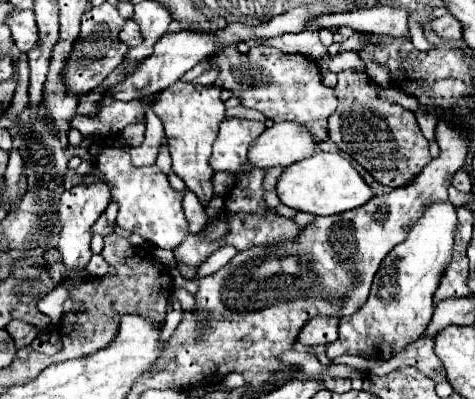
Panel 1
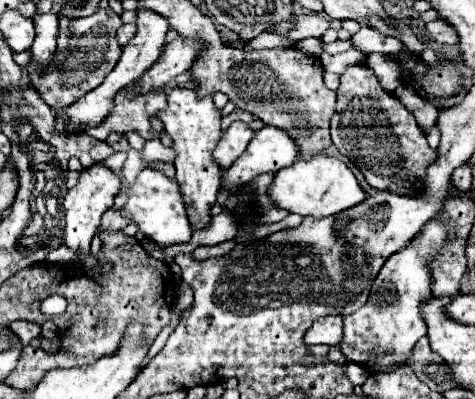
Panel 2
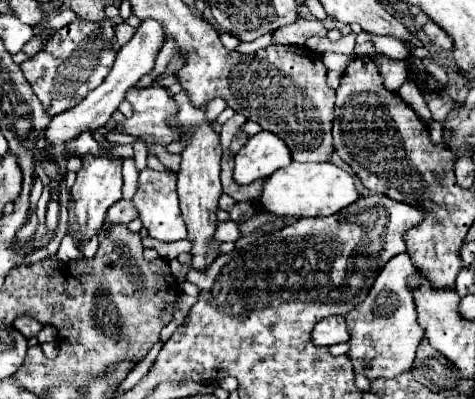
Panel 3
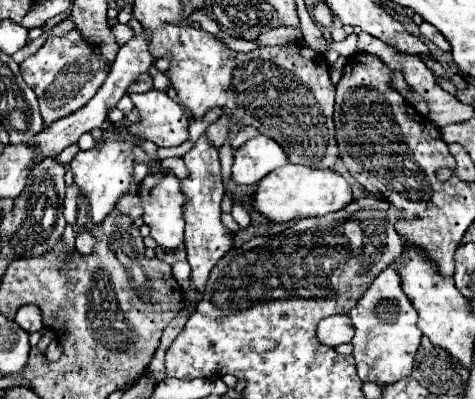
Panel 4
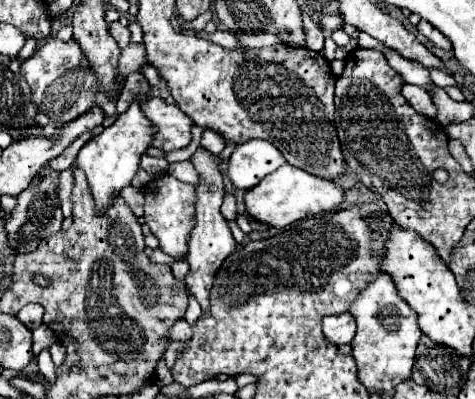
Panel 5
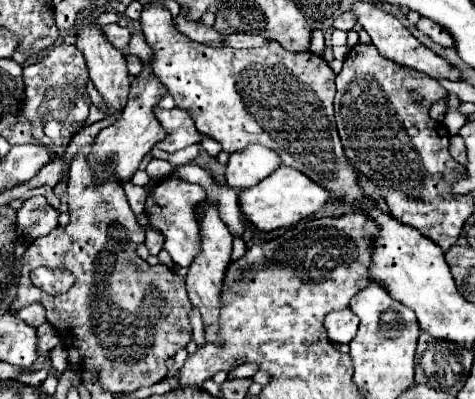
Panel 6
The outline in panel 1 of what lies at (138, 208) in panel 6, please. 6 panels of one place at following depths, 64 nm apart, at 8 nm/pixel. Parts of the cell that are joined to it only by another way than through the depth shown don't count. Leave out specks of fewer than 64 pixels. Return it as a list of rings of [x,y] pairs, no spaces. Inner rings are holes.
[[[102,214],[100,218],[98,218],[98,222],[92,226],[92,234],[100,234],[100,236],[108,236],[110,232],[114,232],[114,224],[110,224],[108,222],[108,218],[106,218],[106,214]]]

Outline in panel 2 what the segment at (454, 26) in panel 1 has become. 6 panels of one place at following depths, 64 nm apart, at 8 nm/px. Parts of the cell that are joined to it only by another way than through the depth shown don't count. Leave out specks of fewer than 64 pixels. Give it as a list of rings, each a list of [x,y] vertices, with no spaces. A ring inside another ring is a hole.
[[[434,20],[434,22],[428,22],[426,24],[426,30],[428,34],[440,42],[440,44],[456,44],[458,42],[458,34],[454,32],[452,26],[444,24],[444,20]]]

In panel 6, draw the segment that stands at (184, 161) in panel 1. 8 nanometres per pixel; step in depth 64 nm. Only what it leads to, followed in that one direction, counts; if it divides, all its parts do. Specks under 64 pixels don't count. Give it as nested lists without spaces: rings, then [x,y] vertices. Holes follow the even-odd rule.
[[[206,204],[204,208],[204,218],[200,222],[200,234],[202,234],[202,252],[200,256],[194,260],[194,264],[188,268],[186,274],[186,290],[188,290],[188,298],[190,302],[200,310],[202,314],[202,322],[204,322],[204,332],[206,332],[206,340],[220,344],[220,294],[222,294],[222,280],[226,274],[226,268],[230,264],[230,254],[232,254],[232,234],[228,232],[226,224],[220,220],[218,216],[218,208],[214,204]]]

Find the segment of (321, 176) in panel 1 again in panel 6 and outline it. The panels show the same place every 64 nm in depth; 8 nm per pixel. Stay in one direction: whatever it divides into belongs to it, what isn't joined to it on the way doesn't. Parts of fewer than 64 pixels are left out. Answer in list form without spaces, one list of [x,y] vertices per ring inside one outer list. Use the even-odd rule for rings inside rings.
[[[286,166],[272,172],[260,184],[242,190],[238,196],[238,204],[240,204],[242,214],[260,232],[272,232],[278,228],[292,226],[292,224],[300,222],[302,218],[318,212],[326,202],[330,202],[330,194],[322,186],[312,182],[302,172],[298,172],[294,168],[286,168]]]

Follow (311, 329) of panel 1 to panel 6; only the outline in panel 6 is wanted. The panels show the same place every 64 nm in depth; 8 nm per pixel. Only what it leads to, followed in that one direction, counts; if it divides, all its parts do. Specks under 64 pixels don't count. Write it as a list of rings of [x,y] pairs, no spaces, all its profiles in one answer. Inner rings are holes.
[[[346,308],[346,310],[338,310],[338,312],[330,312],[326,316],[326,332],[328,332],[328,338],[332,342],[340,342],[340,344],[348,344],[354,336],[356,336],[356,330],[358,330],[358,316]]]

